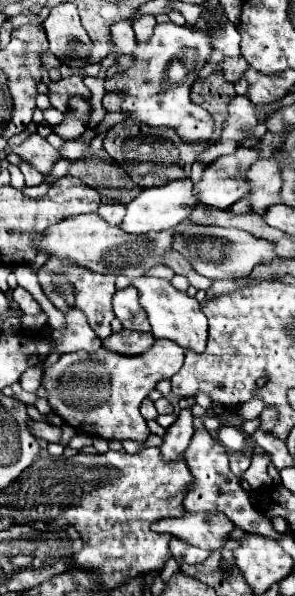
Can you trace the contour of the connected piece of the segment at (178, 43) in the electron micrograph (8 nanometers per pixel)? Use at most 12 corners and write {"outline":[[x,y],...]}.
{"outline":[[156,25],[118,81],[122,109],[188,145],[214,117],[190,101],[212,37]]}

